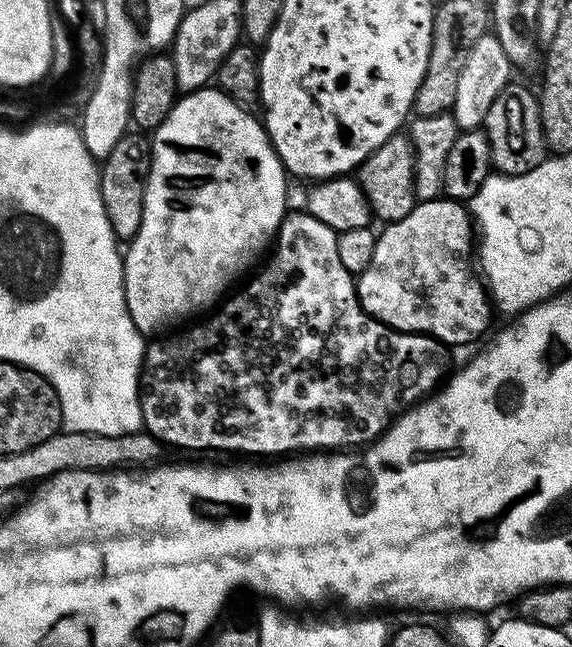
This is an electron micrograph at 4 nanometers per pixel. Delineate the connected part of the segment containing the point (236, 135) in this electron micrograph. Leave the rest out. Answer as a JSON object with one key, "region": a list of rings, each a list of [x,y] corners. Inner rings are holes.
{"region":[[[205,86],[197,88],[194,92],[181,95],[167,118],[154,129],[154,135],[151,137],[152,169],[148,171],[148,185],[144,195],[144,221],[138,234],[130,241],[123,253],[126,306],[130,310],[134,326],[141,334],[156,332],[159,328],[168,328],[171,324],[186,319],[187,316],[198,315],[199,312],[207,313],[233,287],[231,284],[260,255],[262,255],[261,257],[265,255],[266,249],[273,243],[276,233],[280,230],[280,223],[284,221],[286,215],[284,203],[288,200],[288,184],[284,181],[286,179],[284,164],[280,161],[280,155],[272,149],[272,142],[268,139],[267,132],[264,131],[263,123],[257,117],[255,120],[248,112],[251,111],[245,105],[231,100],[225,92],[220,91],[219,87]],[[156,212],[161,216],[161,220],[156,220]]]}

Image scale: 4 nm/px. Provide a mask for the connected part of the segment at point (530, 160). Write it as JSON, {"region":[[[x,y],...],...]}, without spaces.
{"region":[[[505,90],[498,98],[494,98],[494,106],[486,110],[482,131],[488,135],[492,167],[497,173],[506,176],[526,174],[546,159],[544,133],[540,131],[537,113],[533,111],[537,104],[537,97],[533,93],[531,96],[530,93],[524,92],[519,100],[512,90]]]}

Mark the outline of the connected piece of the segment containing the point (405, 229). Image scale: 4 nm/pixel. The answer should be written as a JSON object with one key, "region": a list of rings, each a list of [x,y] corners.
{"region":[[[447,198],[421,200],[410,210],[410,214],[406,214],[406,218],[385,223],[381,228],[384,229],[379,229],[374,246],[374,258],[370,258],[370,266],[366,266],[366,270],[359,273],[356,280],[356,293],[365,312],[373,320],[381,320],[387,328],[393,328],[399,332],[420,332],[424,336],[433,336],[435,340],[440,340],[449,346],[468,344],[471,340],[478,339],[487,330],[488,319],[494,316],[494,308],[481,277],[474,271],[474,221],[469,209],[459,200]]]}

